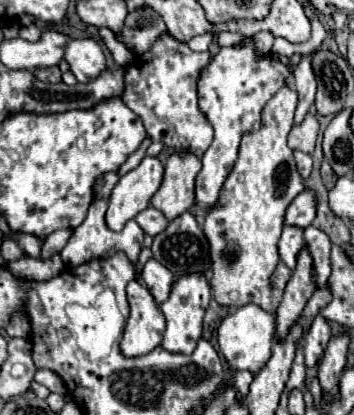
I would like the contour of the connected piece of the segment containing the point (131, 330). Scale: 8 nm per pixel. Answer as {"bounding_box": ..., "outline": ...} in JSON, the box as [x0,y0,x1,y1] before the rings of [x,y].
{"bounding_box":[120,280,164,358],"outline":[[[130,280],[126,286],[126,294],[130,316],[126,320],[120,350],[128,358],[144,356],[160,344],[164,334],[164,316],[144,284]]]}

